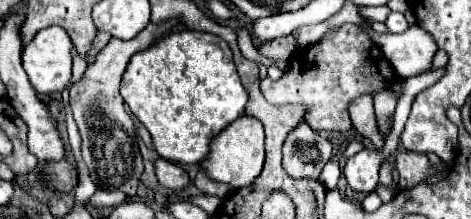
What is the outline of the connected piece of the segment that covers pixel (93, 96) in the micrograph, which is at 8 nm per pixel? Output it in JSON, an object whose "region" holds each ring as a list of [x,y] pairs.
{"region":[[[169,21],[167,25],[155,25],[149,23],[137,37],[131,41],[121,41],[121,39],[111,39],[109,45],[97,55],[95,63],[87,67],[83,79],[71,87],[69,93],[69,105],[73,111],[73,119],[79,127],[81,135],[81,153],[83,161],[87,163],[91,171],[91,179],[99,189],[113,191],[119,189],[127,197],[137,195],[137,185],[143,173],[143,159],[137,147],[137,137],[135,137],[135,125],[131,115],[125,111],[123,97],[119,95],[119,83],[125,73],[125,67],[129,59],[151,47],[159,37],[165,35],[165,29],[173,29],[177,23]]]}

